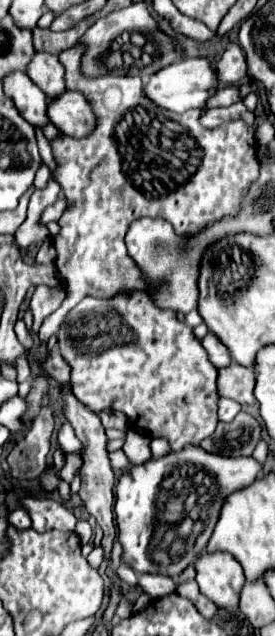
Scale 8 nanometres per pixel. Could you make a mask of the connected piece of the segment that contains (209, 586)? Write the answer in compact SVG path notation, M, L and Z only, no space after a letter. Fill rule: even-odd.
M225 552L199 554L195 562L197 584L201 592L227 612L239 610L239 594L245 584L245 574L239 562Z

